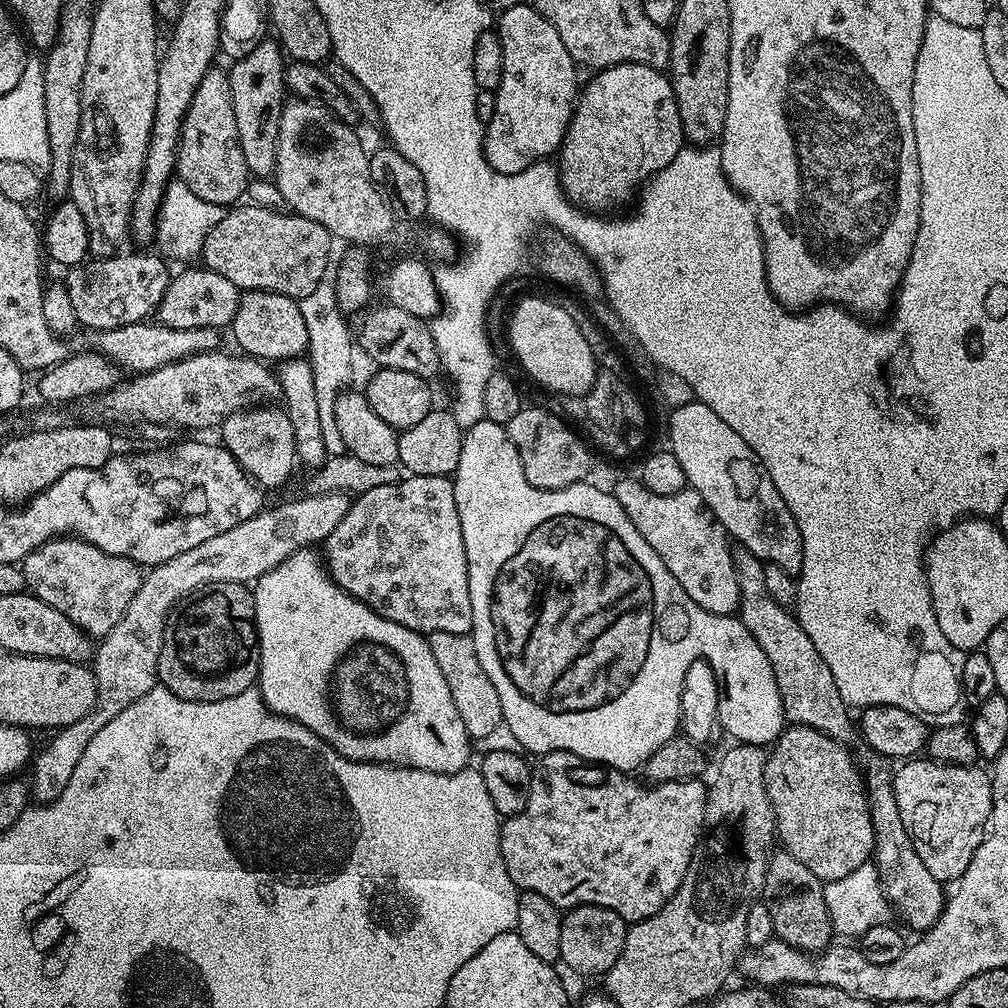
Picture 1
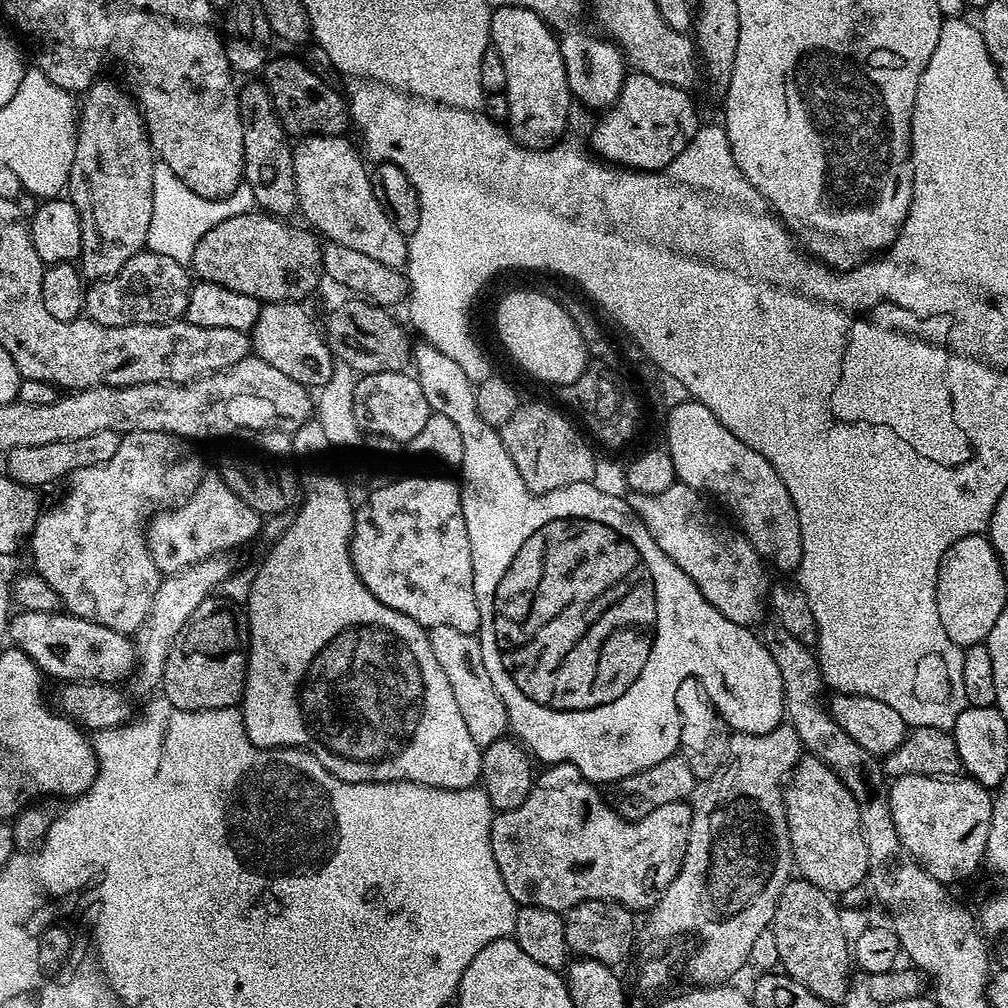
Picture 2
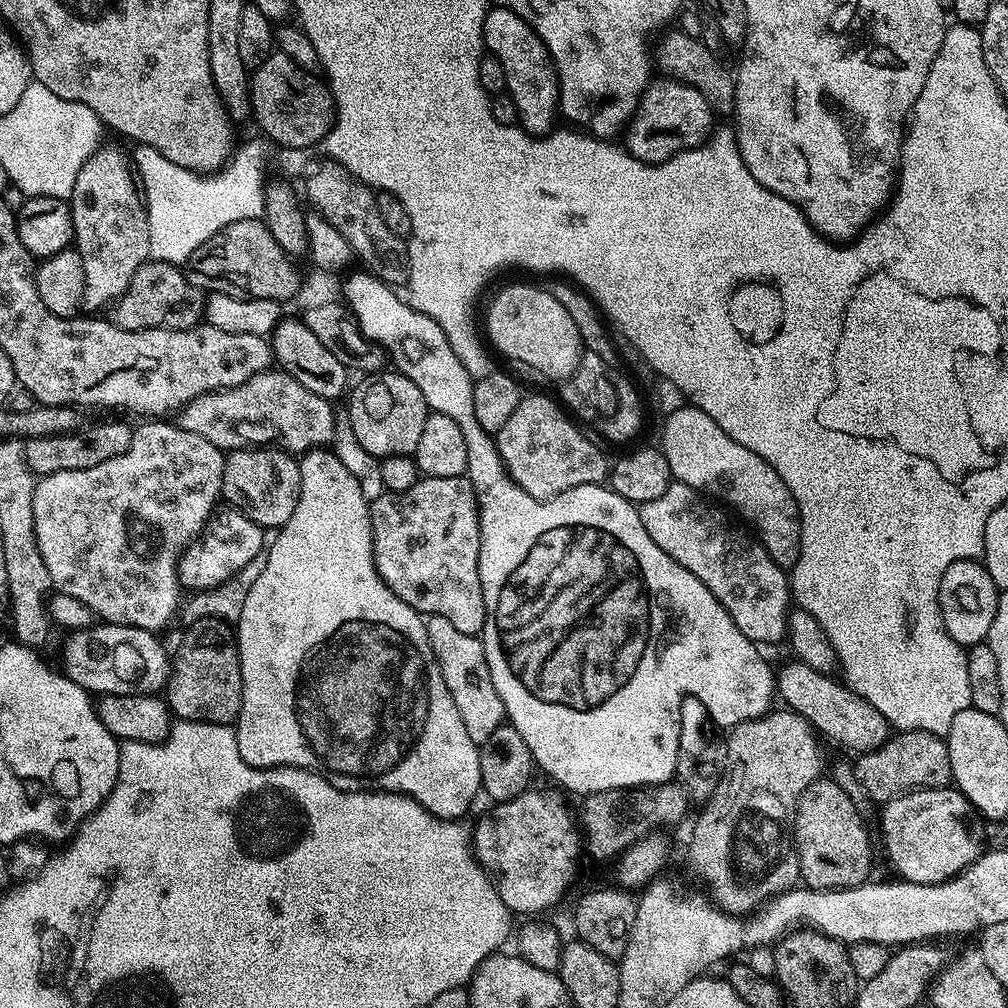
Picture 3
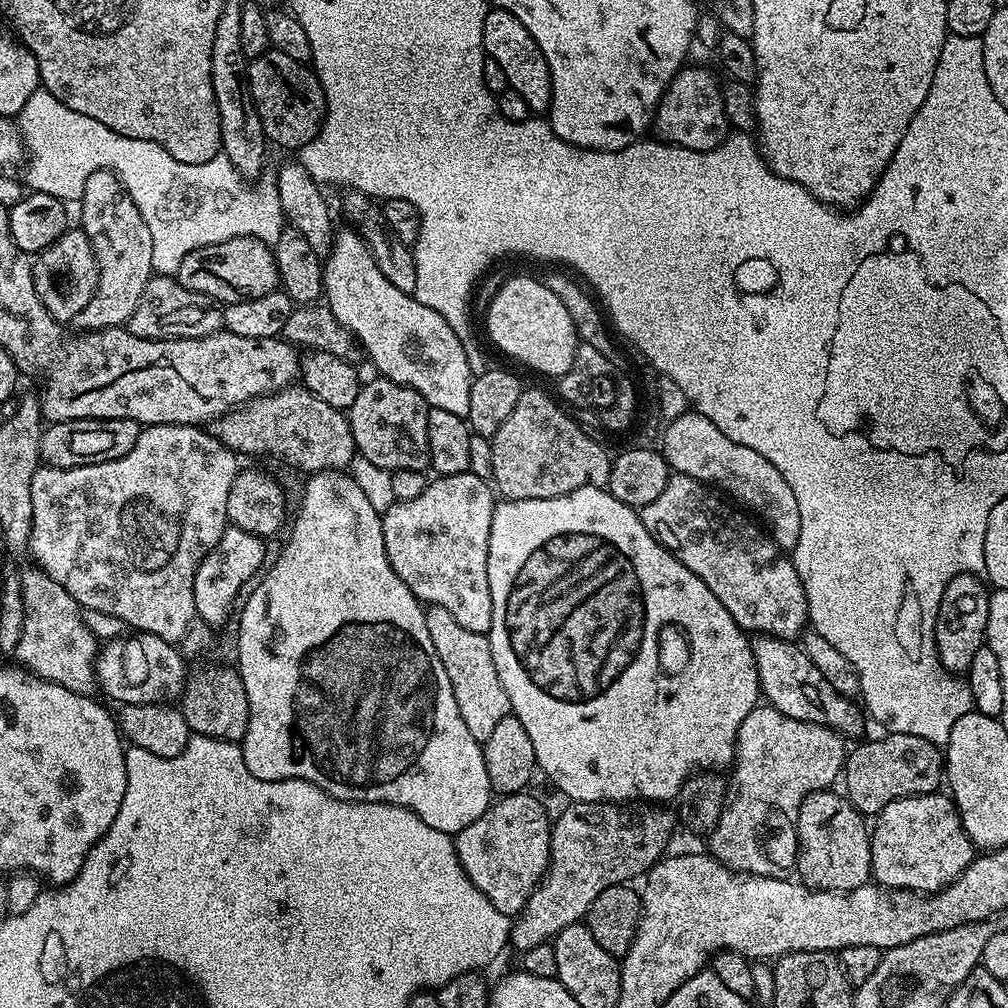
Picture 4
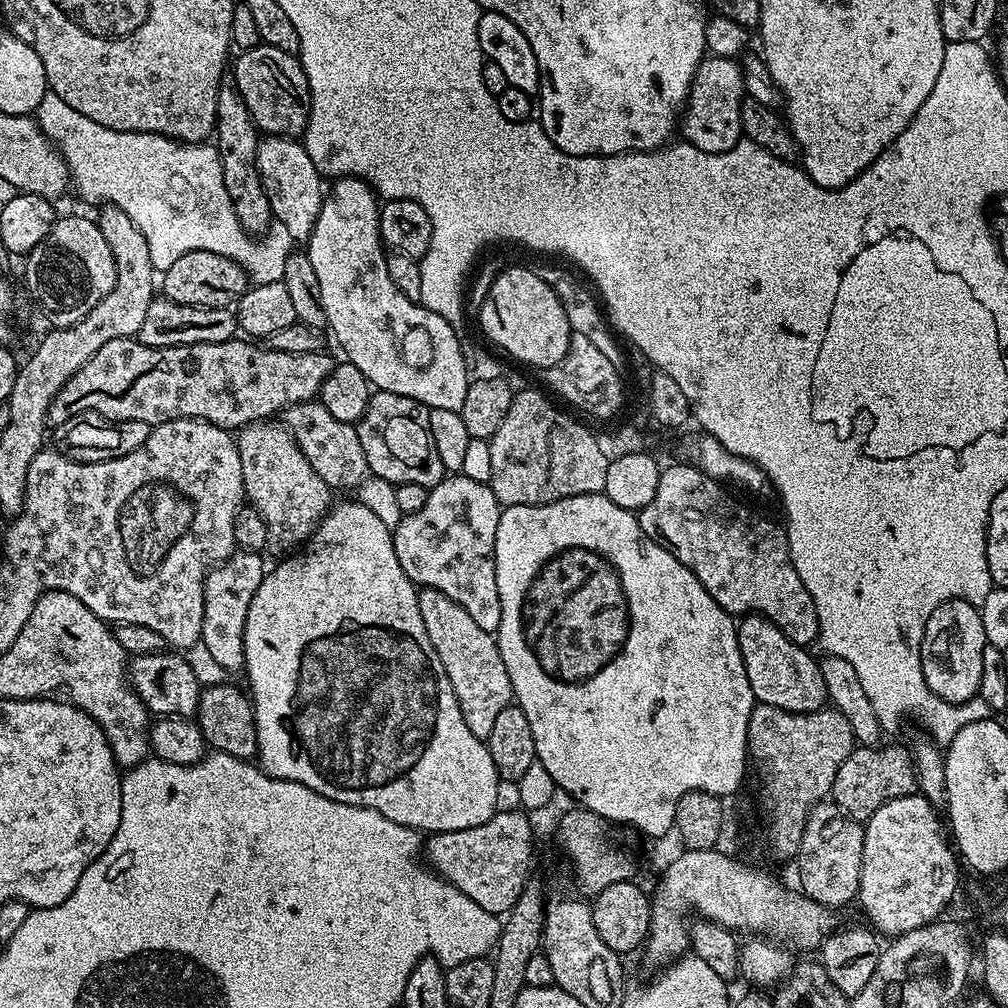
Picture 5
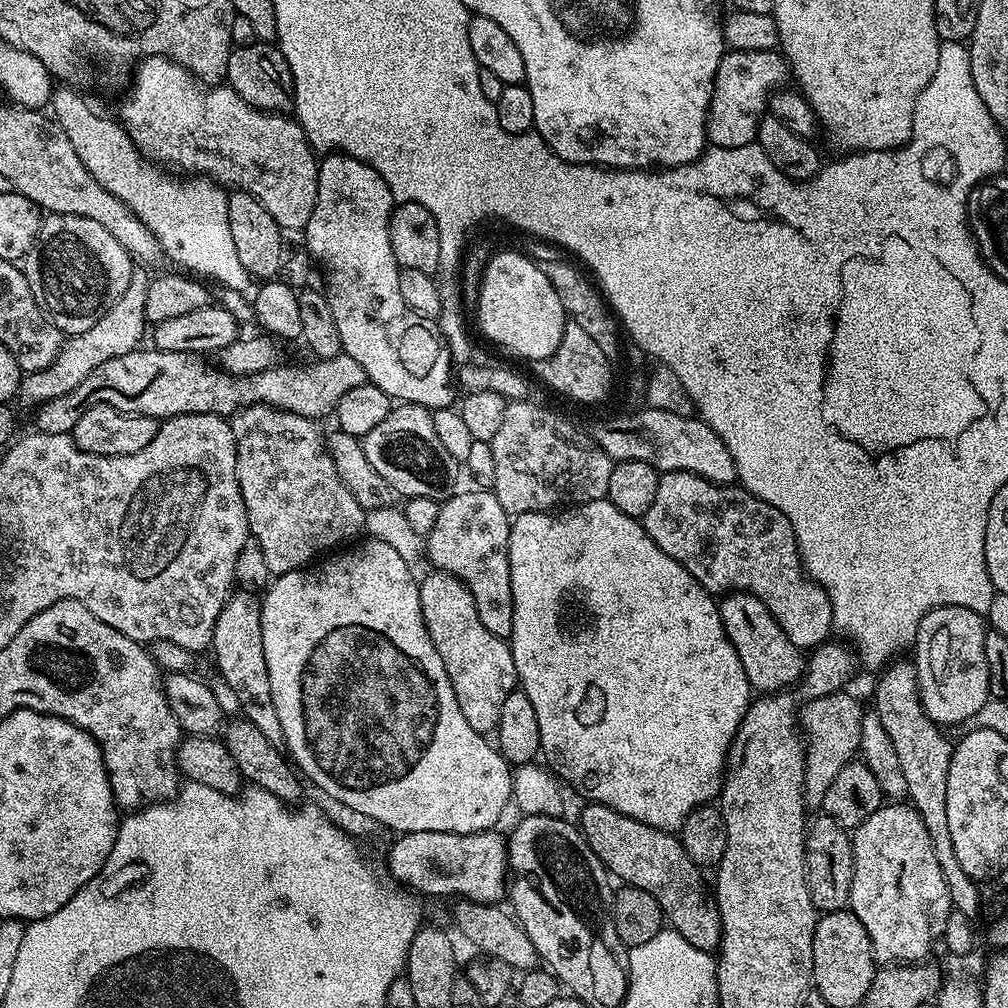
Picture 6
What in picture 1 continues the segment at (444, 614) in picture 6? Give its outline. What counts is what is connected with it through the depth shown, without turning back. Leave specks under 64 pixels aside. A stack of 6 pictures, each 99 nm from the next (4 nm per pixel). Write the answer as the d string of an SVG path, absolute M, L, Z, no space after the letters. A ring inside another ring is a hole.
M429 632L426 639L434 662L438 662L438 670L442 670L442 678L446 678L446 686L450 686L450 698L454 698L454 707L462 717L462 726L466 726L469 737L482 737L503 724L498 690L494 690L494 682L490 682L486 670L482 670L482 662L478 662L478 650L474 650L471 635Z

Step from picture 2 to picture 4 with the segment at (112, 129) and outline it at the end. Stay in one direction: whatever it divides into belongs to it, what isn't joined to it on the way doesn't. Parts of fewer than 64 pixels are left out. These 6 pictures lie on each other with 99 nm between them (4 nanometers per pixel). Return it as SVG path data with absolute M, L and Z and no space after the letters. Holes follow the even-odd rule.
M111 170L90 174L78 202L79 227L90 238L90 246L98 262L98 282L90 302L70 321L76 330L99 330L127 325L146 282L153 276L154 242L150 242L150 226L142 218L138 206L128 197L119 178Z

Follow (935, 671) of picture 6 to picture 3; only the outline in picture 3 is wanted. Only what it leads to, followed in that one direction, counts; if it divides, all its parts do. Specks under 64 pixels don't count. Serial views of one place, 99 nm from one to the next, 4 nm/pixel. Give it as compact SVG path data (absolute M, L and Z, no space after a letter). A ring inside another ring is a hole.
M976 558L953 560L942 574L940 583L940 609L946 630L954 642L963 646L983 644L988 639L988 631L994 622L1000 592L994 578L984 569L983 563Z

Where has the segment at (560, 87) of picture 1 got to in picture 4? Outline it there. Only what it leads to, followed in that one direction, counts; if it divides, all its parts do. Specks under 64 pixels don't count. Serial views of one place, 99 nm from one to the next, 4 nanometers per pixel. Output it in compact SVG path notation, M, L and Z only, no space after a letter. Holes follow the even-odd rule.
M492 8L484 19L484 51L487 59L498 62L506 70L508 87L522 94L529 113L544 114L552 107L552 79L546 58L538 50L538 42L530 38L530 30L505 8Z

